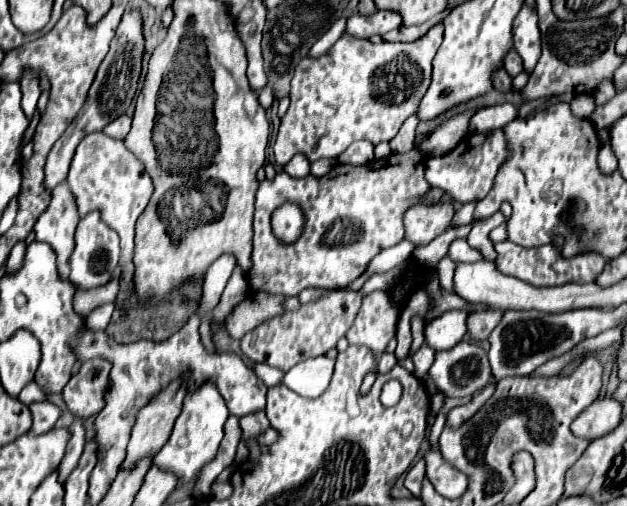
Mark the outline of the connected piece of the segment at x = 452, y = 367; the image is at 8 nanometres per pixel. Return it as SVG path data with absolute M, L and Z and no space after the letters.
M461 341L453 349L435 353L429 377L447 397L471 397L491 381L491 367L477 343Z

